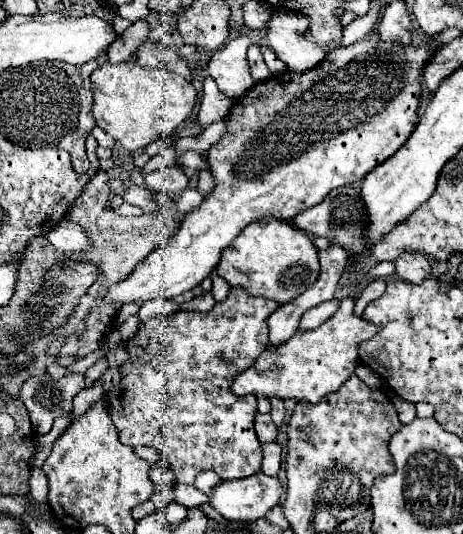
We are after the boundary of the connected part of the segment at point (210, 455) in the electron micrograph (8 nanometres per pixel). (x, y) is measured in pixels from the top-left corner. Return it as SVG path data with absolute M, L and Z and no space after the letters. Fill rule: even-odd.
M230 288L228 298L224 302L218 302L210 312L186 312L186 310L178 310L170 316L154 316L152 320L148 320L146 324L140 324L136 334L126 342L126 350L128 350L128 362L124 362L118 370L122 374L120 382L116 386L112 386L106 392L106 406L108 406L108 414L114 422L114 426L118 428L118 436L120 442L126 446L152 446L156 448L156 452L160 454L160 466L174 470L176 482L178 484L194 484L194 478L204 472L204 470L214 470L222 480L238 480L238 478L246 478L250 474L256 474L260 470L260 462L262 462L262 448L260 442L256 438L254 432L254 416L256 416L256 406L258 406L258 398L254 394L250 396L236 396L232 394L230 386L234 382L234 378L238 374L242 374L244 370L248 370L256 358L262 354L262 350L268 344L268 318L272 312L276 312L280 308L278 302L270 302L266 298L258 298L248 294L242 288Z

